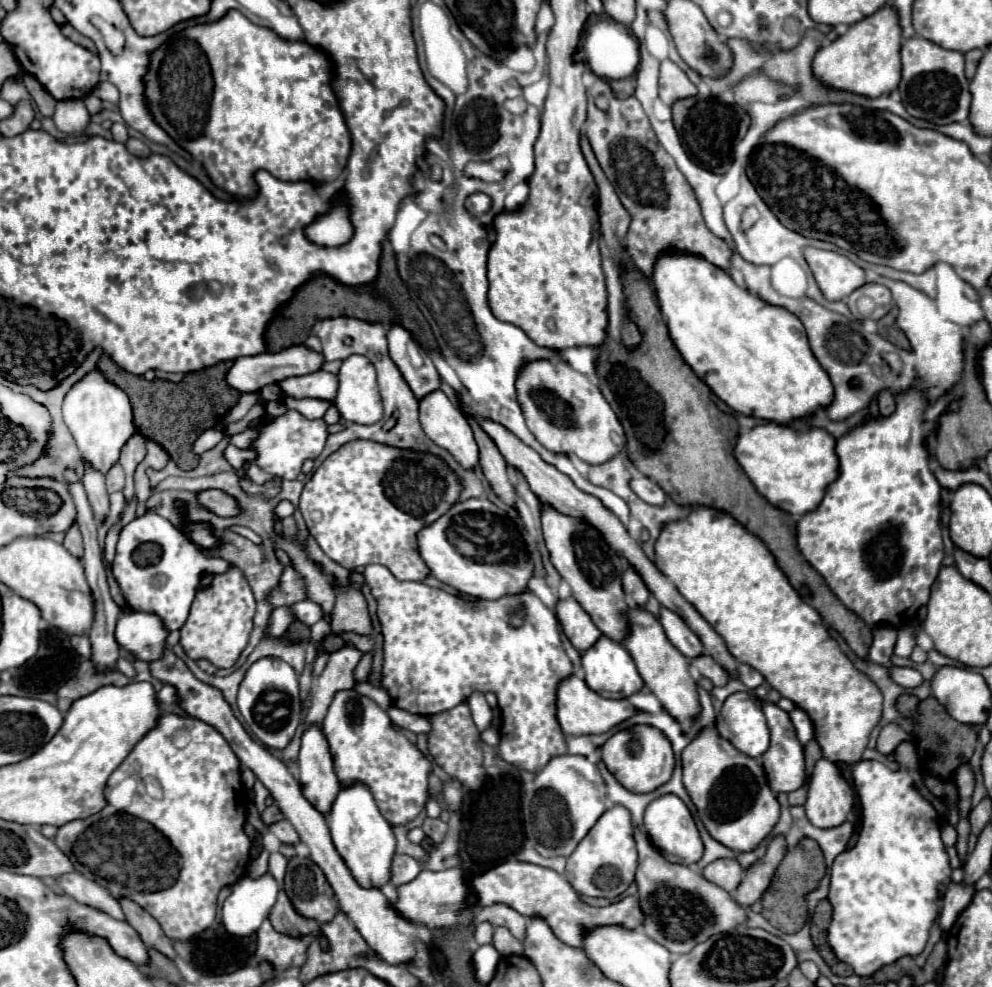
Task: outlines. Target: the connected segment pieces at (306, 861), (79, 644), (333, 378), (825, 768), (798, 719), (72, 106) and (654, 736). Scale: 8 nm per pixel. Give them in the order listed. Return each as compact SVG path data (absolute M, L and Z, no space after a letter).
M291 858L285 876L285 892L291 898L299 914L315 918L317 922L329 922L337 912L335 894L311 858Z
M79 634L79 636L71 636L71 646L83 656L89 658L91 656L91 642L87 634Z
M320 369L308 375L287 378L279 382L279 386L285 394L295 398L321 398L333 402L337 394L337 375Z
M825 758L815 762L809 792L807 792L807 818L817 828L833 828L847 820L853 808L855 792L841 776L839 768Z
M795 708L789 712L789 718L797 730L797 738L801 744L807 744L809 740L813 740L813 722L811 718L801 710L801 708Z
M59 100L53 122L61 132L81 132L89 124L89 112L83 100Z
M637 724L629 730L615 732L603 744L603 762L607 770L619 780L621 786L627 786L627 790L635 790L639 794L639 792L655 790L663 782L669 782L675 766L675 756L673 756L671 742L659 728Z

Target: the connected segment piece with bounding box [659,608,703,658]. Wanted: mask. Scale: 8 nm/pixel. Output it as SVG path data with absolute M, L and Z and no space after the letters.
M665 610L661 612L661 624L665 628L665 634L667 638L671 640L671 644L687 658L697 658L703 654L703 644L701 640L697 638L697 634L671 610Z

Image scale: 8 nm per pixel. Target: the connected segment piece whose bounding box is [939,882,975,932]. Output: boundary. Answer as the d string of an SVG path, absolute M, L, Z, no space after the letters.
M953 882L947 886L947 894L943 898L943 908L941 908L941 916L939 916L941 932L947 932L953 926L953 922L957 920L961 910L965 910L967 904L971 902L973 894L975 894L973 886L961 886L961 884L953 884Z

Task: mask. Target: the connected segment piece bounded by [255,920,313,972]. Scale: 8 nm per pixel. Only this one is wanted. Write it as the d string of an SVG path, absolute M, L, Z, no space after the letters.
M265 920L257 932L257 954L255 962L269 962L273 970L287 970L297 954L305 954L313 936L287 936L273 930L271 922Z

